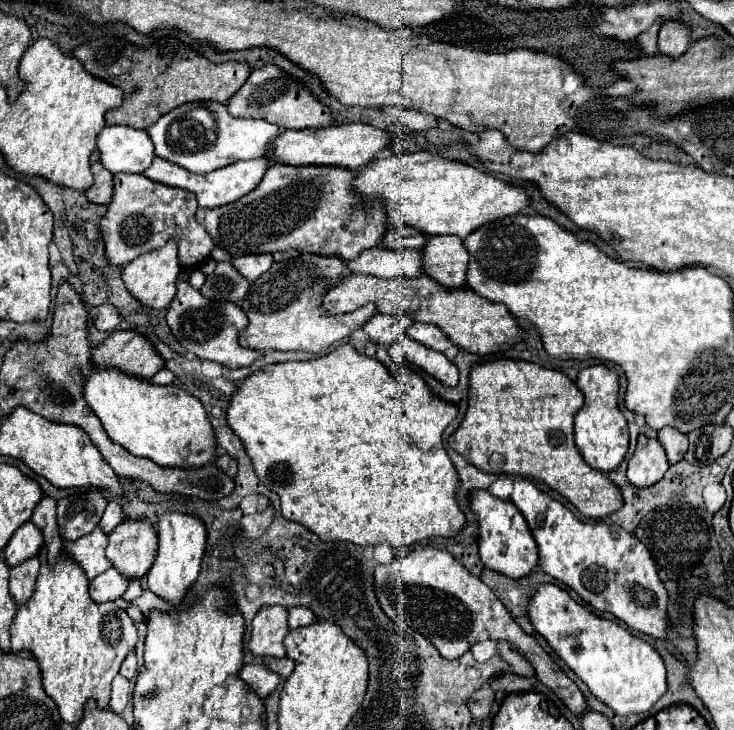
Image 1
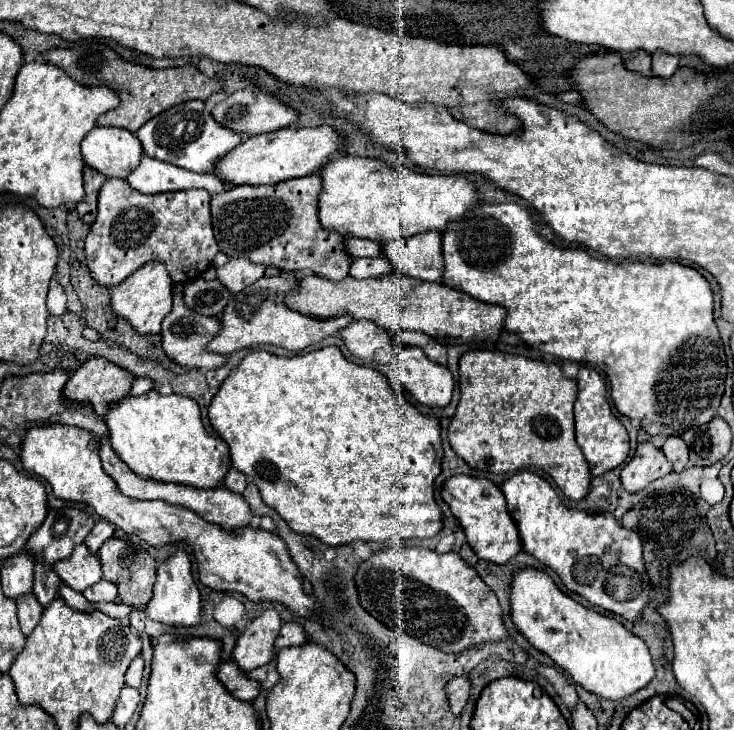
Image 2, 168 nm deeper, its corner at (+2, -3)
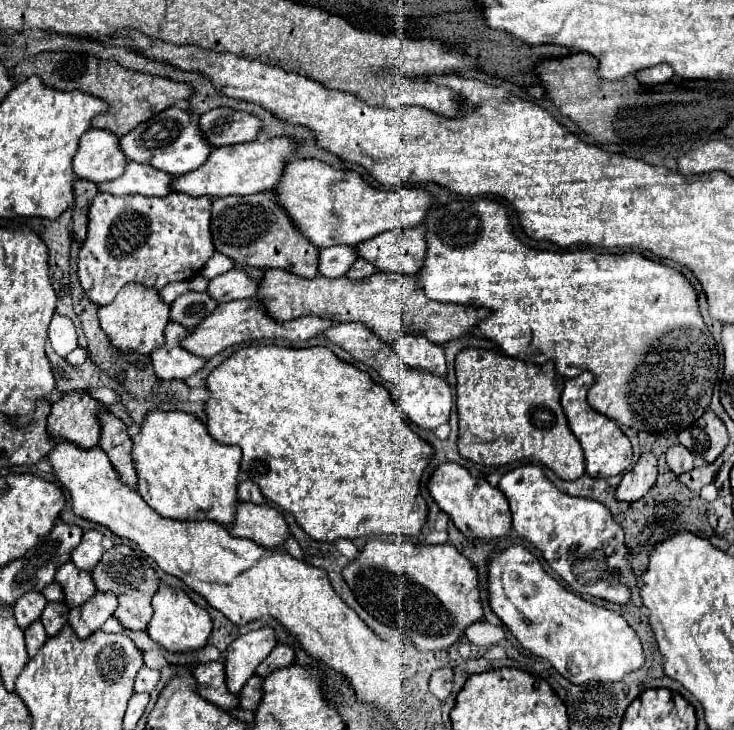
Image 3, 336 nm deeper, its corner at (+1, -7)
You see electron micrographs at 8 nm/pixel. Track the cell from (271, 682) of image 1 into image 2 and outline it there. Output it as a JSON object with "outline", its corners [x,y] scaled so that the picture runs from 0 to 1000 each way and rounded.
{"outline":[[[319,907],[297,910],[294,923],[297,923],[297,932],[305,937],[305,942],[324,959],[341,962],[354,951],[351,937],[346,937],[346,932],[341,932],[332,921],[327,921]]]}

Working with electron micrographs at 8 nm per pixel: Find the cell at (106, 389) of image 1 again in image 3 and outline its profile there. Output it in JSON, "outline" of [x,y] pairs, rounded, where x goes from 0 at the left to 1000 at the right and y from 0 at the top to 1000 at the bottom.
{"outline":[[[206,562],[198,567],[195,578],[189,581],[189,592],[178,600],[181,616],[178,627],[187,644],[189,655],[189,677],[195,685],[214,699],[219,707],[241,710],[241,712],[293,712],[298,718],[312,718],[320,707],[320,690],[323,690],[323,647],[326,647],[326,630],[328,616],[323,611],[304,611],[296,608],[279,581],[249,562]]]}

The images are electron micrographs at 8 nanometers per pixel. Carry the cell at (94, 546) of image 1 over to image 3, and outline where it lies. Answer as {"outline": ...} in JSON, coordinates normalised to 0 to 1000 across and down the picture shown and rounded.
{"outline":[[[97,770],[86,773],[78,781],[75,797],[80,797],[86,803],[94,833],[110,830],[113,825],[119,825],[132,811],[132,805],[124,795],[124,786],[121,784],[108,784],[108,778],[102,778],[102,773],[97,773]]]}

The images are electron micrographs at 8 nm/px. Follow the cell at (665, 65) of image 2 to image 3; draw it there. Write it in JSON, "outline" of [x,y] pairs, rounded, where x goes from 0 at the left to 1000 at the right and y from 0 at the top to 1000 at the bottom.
{"outline":[[[898,88],[898,90],[887,90],[887,93],[879,93],[868,101],[868,110],[876,115],[876,118],[892,118],[892,115],[906,115],[917,107],[917,93],[911,88]]]}

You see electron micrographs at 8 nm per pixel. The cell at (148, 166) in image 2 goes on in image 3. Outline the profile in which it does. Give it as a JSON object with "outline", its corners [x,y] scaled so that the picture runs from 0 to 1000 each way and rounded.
{"outline":[[[178,219],[168,241],[149,249],[138,249],[135,260],[157,268],[195,266],[222,271],[230,263],[236,263],[236,241],[228,241],[228,236],[217,236],[214,230]]]}

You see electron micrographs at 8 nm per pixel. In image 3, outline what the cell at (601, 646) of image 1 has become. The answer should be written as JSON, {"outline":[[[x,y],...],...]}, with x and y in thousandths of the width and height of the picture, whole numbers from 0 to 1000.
{"outline":[[[696,748],[669,764],[666,825],[707,882],[729,899],[748,904],[778,937],[805,932],[843,934],[876,912],[879,896],[873,877],[854,849],[770,808],[713,748]]]}

